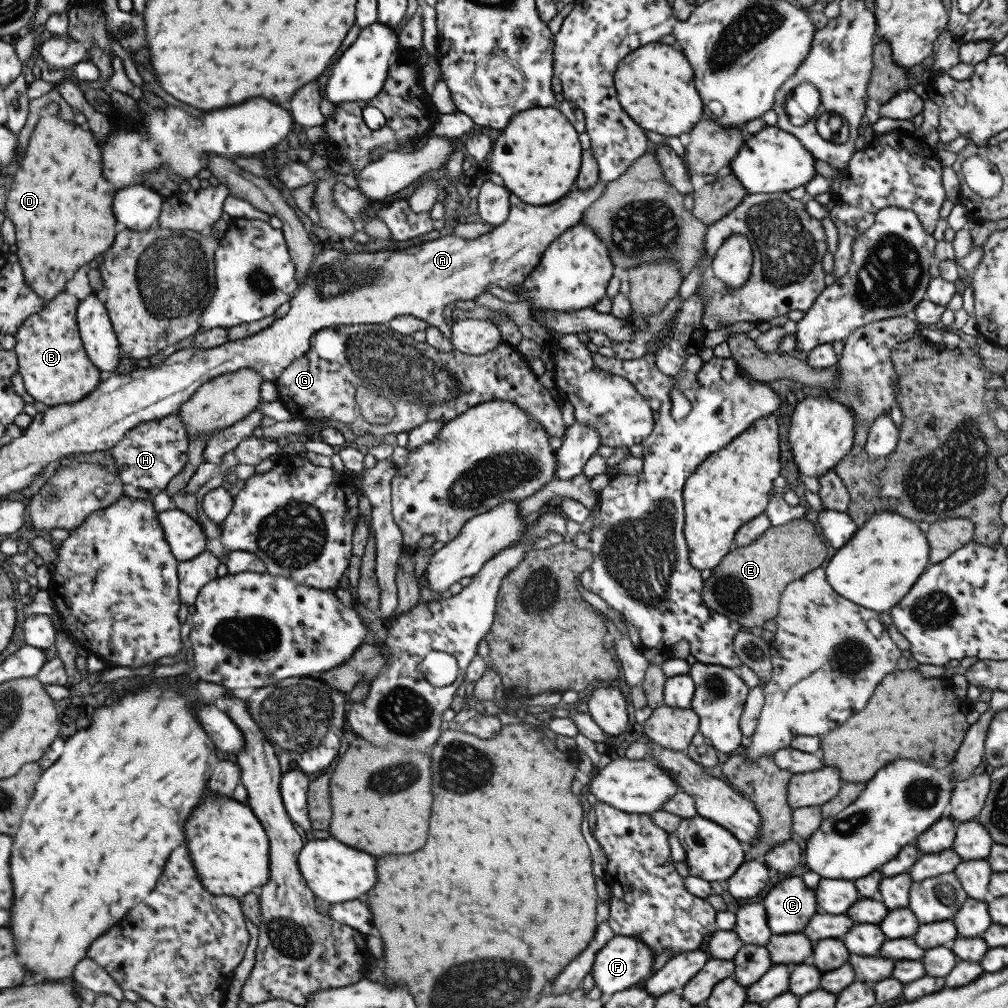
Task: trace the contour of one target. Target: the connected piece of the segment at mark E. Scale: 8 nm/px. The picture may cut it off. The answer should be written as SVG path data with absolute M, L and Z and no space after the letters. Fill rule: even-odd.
M804 518L792 520L782 526L771 526L762 536L759 536L748 546L736 547L729 551L722 562L711 569L711 575L703 581L702 596L704 602L710 607L736 622L742 629L760 627L769 620L775 619L779 614L779 602L782 591L792 581L798 580L812 569L820 567L826 556L828 548L816 535L816 525Z

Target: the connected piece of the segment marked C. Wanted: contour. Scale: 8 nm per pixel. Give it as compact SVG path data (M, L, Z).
M790 876L779 882L762 900L767 912L768 926L774 935L800 933L810 922L812 916L820 912L815 890L804 885L802 876Z

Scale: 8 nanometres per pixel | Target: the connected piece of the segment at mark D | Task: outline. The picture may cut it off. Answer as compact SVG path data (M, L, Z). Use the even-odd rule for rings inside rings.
M44 115L38 119L34 132L30 137L28 148L20 161L20 166L16 170L13 178L10 178L11 184L8 188L7 202L6 202L6 216L12 220L15 226L16 235L16 250L15 255L19 258L19 264L24 274L24 280L26 284L46 302L53 299L56 295L65 290L66 283L75 276L78 272L78 268L86 269L86 266L82 264L88 264L90 260L94 260L97 256L100 256L106 248L112 246L112 242L115 241L117 231L119 229L118 222L112 212L112 202L114 196L117 194L117 188L112 181L106 180L104 174L102 174L102 154L100 154L100 148L98 148L97 141L91 131L83 130L75 122L67 122L56 117L56 115Z

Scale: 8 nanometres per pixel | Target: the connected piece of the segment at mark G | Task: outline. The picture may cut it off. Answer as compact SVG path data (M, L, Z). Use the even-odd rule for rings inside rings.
M351 324L351 325L340 325L338 327L330 327L324 328L324 330L316 332L314 336L311 338L311 345L308 349L307 354L304 353L300 355L298 358L295 358L284 370L280 373L280 376L276 378L276 385L278 389L278 398L277 400L284 404L284 408L290 412L290 415L294 417L294 419L299 420L336 420L340 422L344 422L348 428L350 428L356 436L366 436L366 434L370 434L370 436L374 436L376 440L380 443L383 442L384 436L386 434L400 434L400 432L409 432L416 425L422 424L426 421L438 420L442 421L443 424L450 420L454 420L456 416L461 416L464 412L468 412L468 410L475 408L476 405L490 402L492 400L509 400L513 402L516 406L519 406L520 409L524 409L532 419L536 420L541 424L541 427L548 432L551 436L557 436L561 438L561 436L566 432L566 425L564 424L564 420L562 419L561 414L561 405L557 402L557 399L553 398L550 395L550 392L546 387L544 387L540 381L538 380L538 376L536 376L528 365L528 362L522 358L522 355L518 352L516 347L509 345L507 343L500 343L496 348L493 348L490 352L481 355L469 355L464 354L463 352L458 352L456 349L452 349L450 352L440 352L435 348L429 346L428 343L420 342L417 343L416 339L411 335L404 335L392 330L388 324ZM360 385L366 385L371 389L374 389L376 392L379 392L381 395L385 397L388 395L389 399L393 400L395 404L396 413L394 414L393 420L388 424L383 425L375 425L366 422L363 418L362 412L360 408L358 408L358 404L355 399L355 388Z

